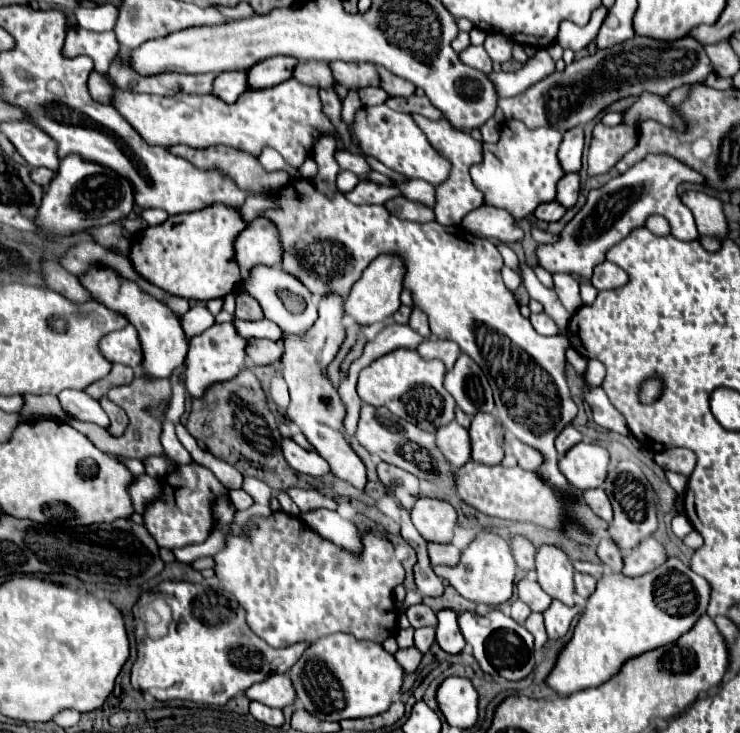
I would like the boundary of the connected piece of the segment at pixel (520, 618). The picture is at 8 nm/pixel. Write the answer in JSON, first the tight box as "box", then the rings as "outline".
{"box":[511,600,531,624],"outline":[[[515,600],[515,602],[511,604],[511,618],[513,618],[515,622],[523,624],[523,622],[527,620],[527,616],[529,616],[529,614],[531,614],[529,606],[527,606],[527,604],[523,604],[521,600]]]}

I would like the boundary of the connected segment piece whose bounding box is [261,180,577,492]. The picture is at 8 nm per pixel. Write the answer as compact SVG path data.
M305 180L281 188L279 192L271 194L271 198L275 202L275 208L265 210L261 218L273 222L279 232L279 240L283 246L281 268L287 274L295 276L315 298L325 298L329 294L347 298L351 286L361 278L363 270L373 262L373 258L381 254L399 256L405 266L403 288L411 292L413 304L427 312L431 332L443 340L457 342L461 350L483 368L493 388L501 424L521 442L541 450L541 454L545 456L545 464L537 472L543 472L543 478L549 484L563 486L567 488L567 492L573 492L571 484L557 468L557 452L553 446L557 434L577 416L577 404L571 398L565 376L565 352L569 350L569 340L563 334L551 338L539 336L531 322L521 316L515 294L501 280L503 258L491 240L479 238L467 232L463 226L441 226L437 222L417 224L399 220L391 216L383 206L351 204L343 192L337 192L333 198L329 198L323 192L319 192L315 184Z

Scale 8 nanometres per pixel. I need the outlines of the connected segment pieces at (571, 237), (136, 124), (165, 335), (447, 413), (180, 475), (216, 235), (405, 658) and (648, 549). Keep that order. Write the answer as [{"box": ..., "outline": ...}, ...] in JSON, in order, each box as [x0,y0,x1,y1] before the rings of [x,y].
[{"box":[537,156,703,280],"outline":[[[647,156],[635,168],[609,180],[597,190],[591,190],[585,206],[561,230],[559,240],[553,244],[541,244],[537,248],[537,266],[545,268],[551,274],[565,272],[589,280],[593,268],[605,260],[607,250],[615,242],[623,240],[623,236],[627,236],[631,228],[643,226],[645,218],[651,214],[665,216],[671,224],[671,234],[675,234],[679,240],[697,238],[699,232],[695,226],[695,218],[677,194],[677,186],[683,180],[697,180],[697,184],[701,184],[703,176],[695,174],[685,164],[675,162],[675,158],[671,156]]]},{"box":[113,78,337,168],"outline":[[[295,78],[285,80],[283,84],[277,84],[275,88],[267,88],[267,92],[243,92],[237,102],[223,104],[215,100],[215,96],[189,96],[189,94],[175,94],[169,98],[155,98],[149,100],[149,94],[133,94],[125,90],[115,92],[113,106],[121,112],[121,116],[149,142],[155,146],[175,146],[175,144],[191,144],[193,148],[207,148],[213,144],[225,144],[233,146],[245,152],[251,152],[253,156],[259,156],[263,146],[275,148],[289,166],[299,168],[303,160],[311,154],[311,148],[317,140],[319,132],[331,132],[337,136],[335,128],[327,120],[327,116],[321,112],[321,100],[317,94],[317,88],[299,84]]]},{"box":[79,268,187,380],"outline":[[[91,268],[79,280],[83,282],[85,288],[89,288],[93,292],[93,296],[99,302],[103,302],[105,306],[111,306],[117,312],[123,312],[133,322],[133,326],[139,332],[139,340],[141,340],[141,350],[143,350],[141,368],[143,368],[145,378],[151,378],[151,380],[169,378],[175,368],[183,366],[185,354],[187,354],[187,340],[183,340],[183,330],[179,328],[179,318],[167,306],[163,306],[155,298],[141,292],[137,284],[119,278],[109,268],[103,268],[103,270]]]},{"box":[357,348,455,432],"outline":[[[397,348],[359,372],[357,392],[363,402],[385,406],[395,416],[415,424],[421,430],[435,432],[455,418],[455,400],[443,388],[445,364],[439,360],[423,360],[415,350]]]},{"box":[143,462,229,550],"outline":[[[195,462],[179,464],[175,472],[169,472],[165,476],[161,496],[149,502],[149,506],[145,508],[143,524],[161,548],[173,550],[189,544],[199,544],[207,540],[207,536],[213,532],[213,506],[217,500],[223,498],[229,498],[229,490],[215,478],[209,468]]]},{"box":[129,204,245,302],"outline":[[[221,204],[195,214],[171,216],[167,222],[149,226],[139,234],[139,240],[129,248],[129,260],[137,274],[173,296],[197,302],[225,298],[243,280],[233,256],[235,236],[243,228],[245,222],[239,218],[237,210],[223,208]]]},{"box":[395,646,423,672],"outline":[[[411,646],[411,648],[401,648],[401,650],[395,652],[395,656],[397,656],[397,662],[403,666],[405,672],[415,672],[415,668],[419,666],[419,662],[421,662],[421,658],[423,658],[421,650],[417,650],[415,646]]]},{"box":[623,536,667,576],"outline":[[[649,536],[647,540],[643,540],[643,544],[639,544],[639,548],[625,552],[623,562],[625,562],[623,566],[625,576],[643,576],[667,562],[667,550],[661,542]]]}]

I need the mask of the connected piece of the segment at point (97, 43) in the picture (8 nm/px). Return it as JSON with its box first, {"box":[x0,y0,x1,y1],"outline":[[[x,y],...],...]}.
{"box":[65,26,121,74],"outline":[[[71,26],[71,32],[67,34],[65,40],[65,56],[79,56],[87,54],[95,62],[95,70],[101,74],[107,74],[109,64],[121,50],[121,44],[115,36],[115,32],[87,32],[81,30],[79,26]]]}

